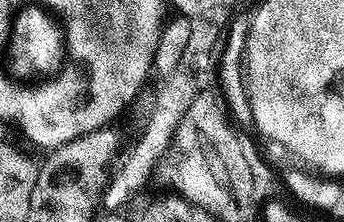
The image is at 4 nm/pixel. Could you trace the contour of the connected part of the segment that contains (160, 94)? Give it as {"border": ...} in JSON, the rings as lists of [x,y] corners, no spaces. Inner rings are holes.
{"border":[[[209,16],[190,18],[191,37],[187,39],[187,49],[184,50],[179,64],[170,74],[164,75],[157,86],[157,95],[153,98],[153,107],[149,110],[149,119],[141,130],[141,139],[129,150],[125,163],[117,175],[112,175],[107,189],[104,191],[104,201],[117,202],[120,198],[128,196],[132,190],[137,190],[150,174],[154,173],[157,161],[165,154],[177,125],[184,118],[184,114],[190,111],[194,105],[193,100],[200,96],[201,90],[209,86],[209,81],[214,80],[218,73],[219,43],[223,38],[223,30],[213,23],[214,19]]]}

